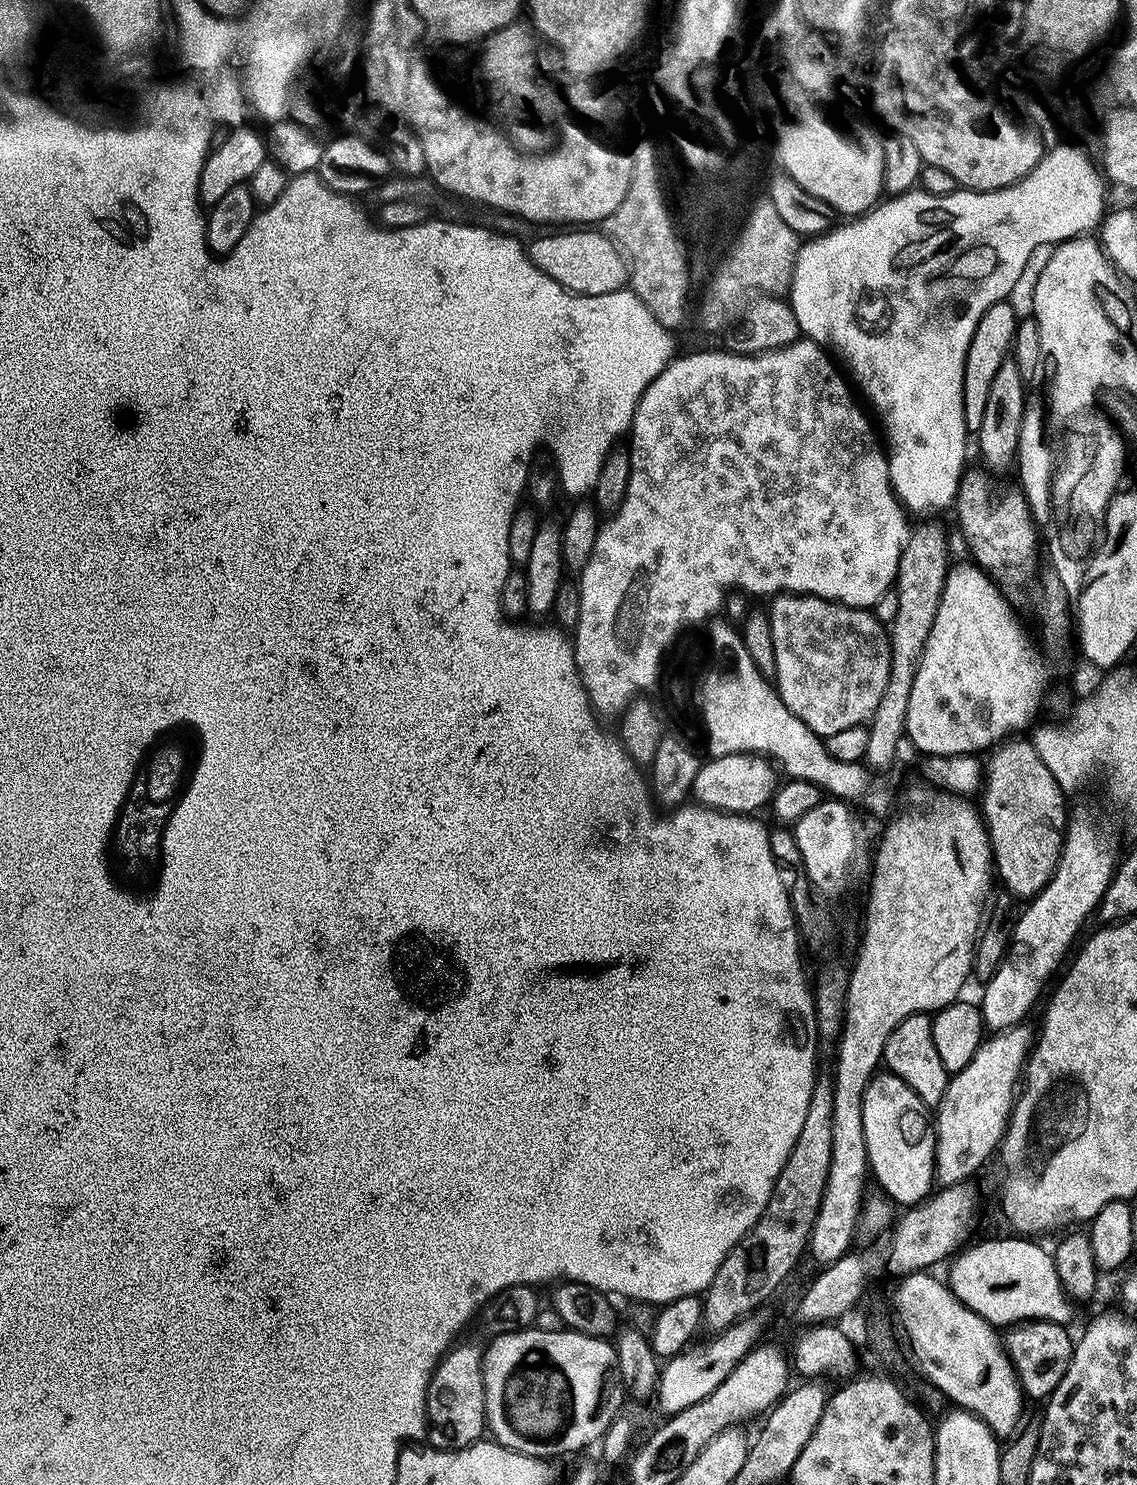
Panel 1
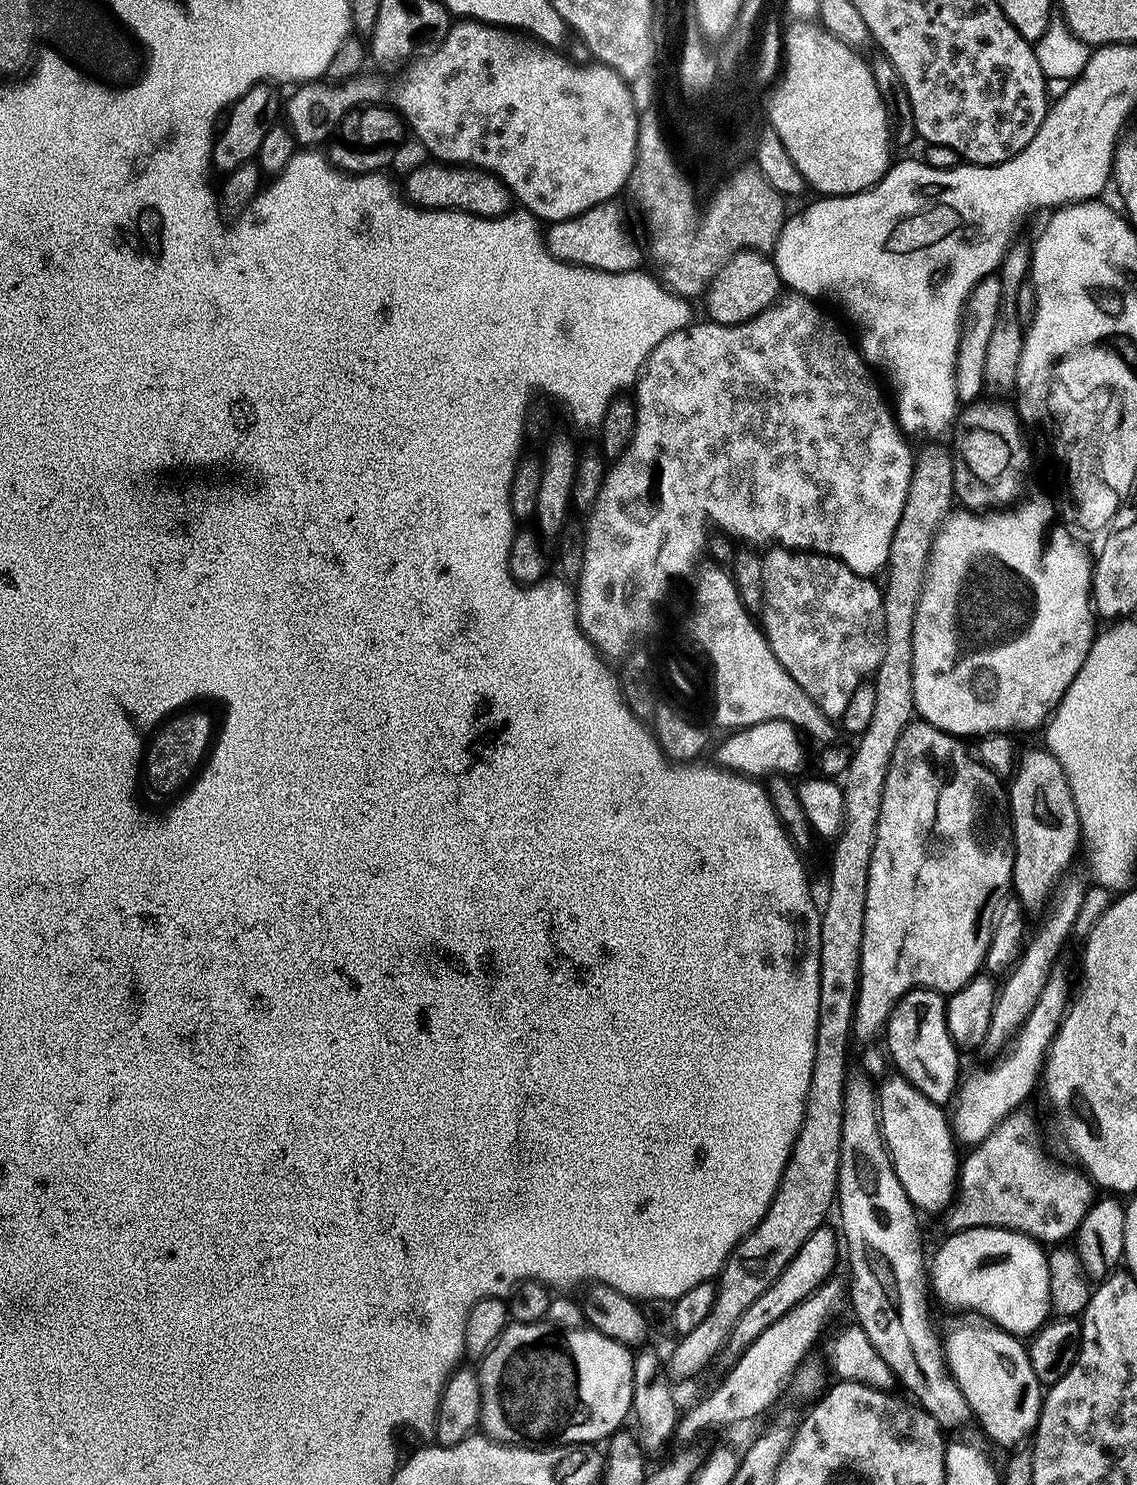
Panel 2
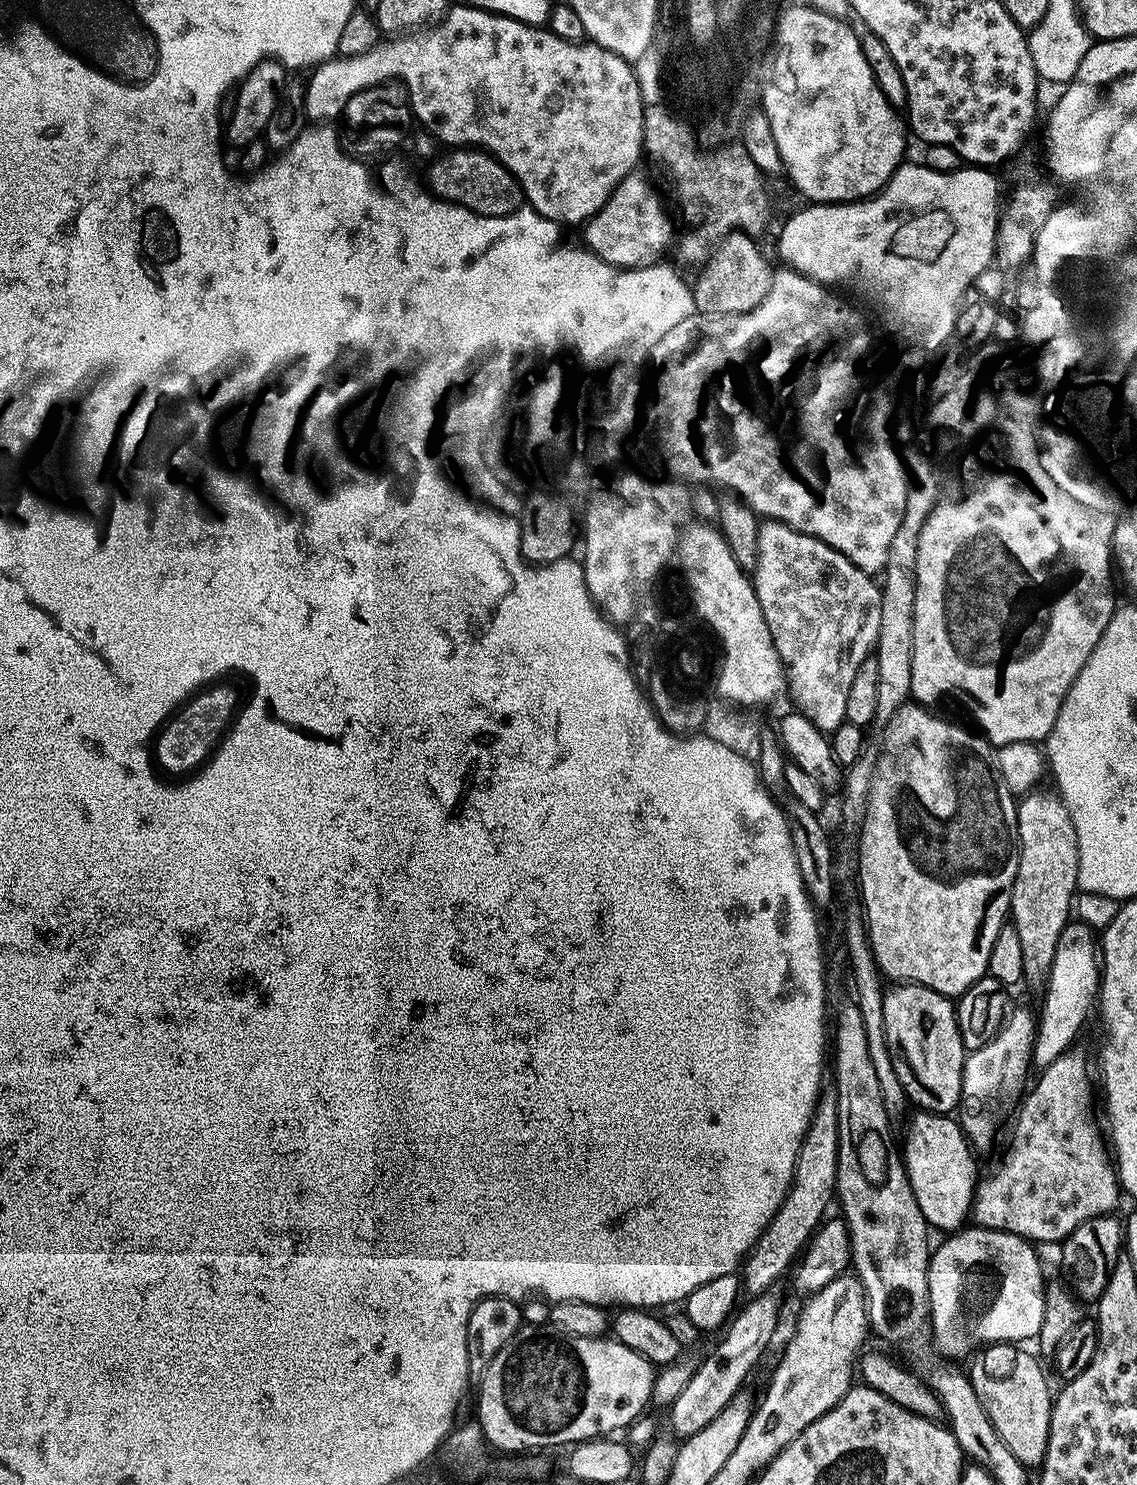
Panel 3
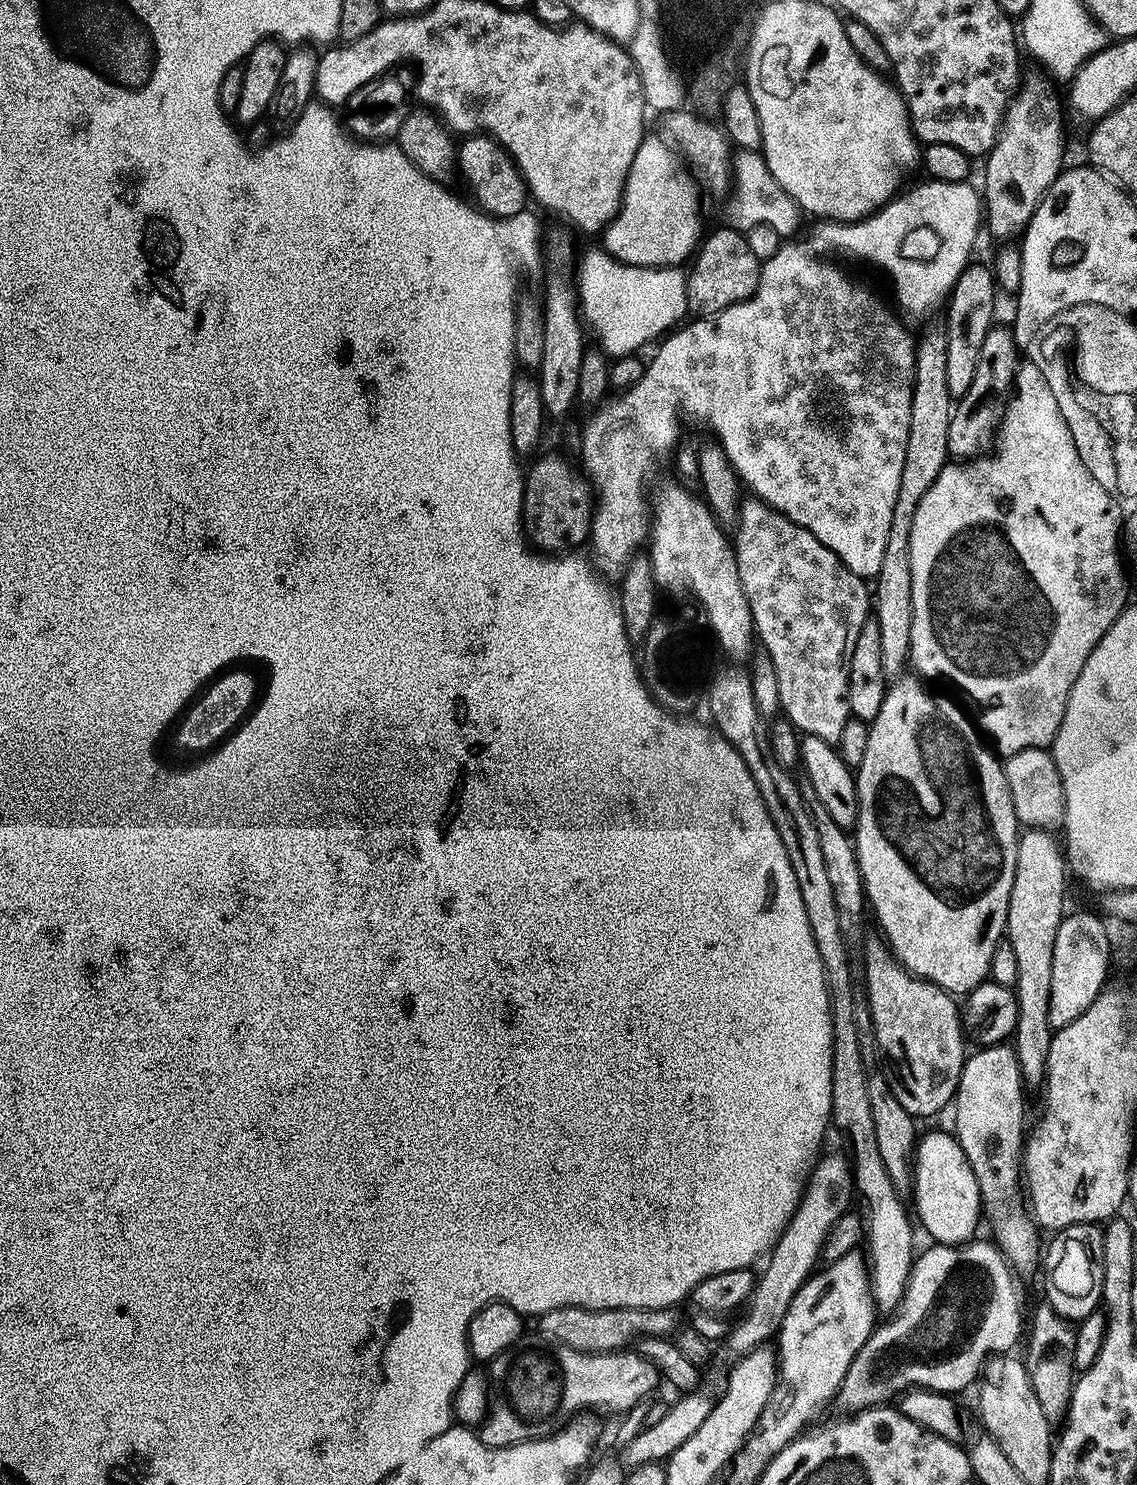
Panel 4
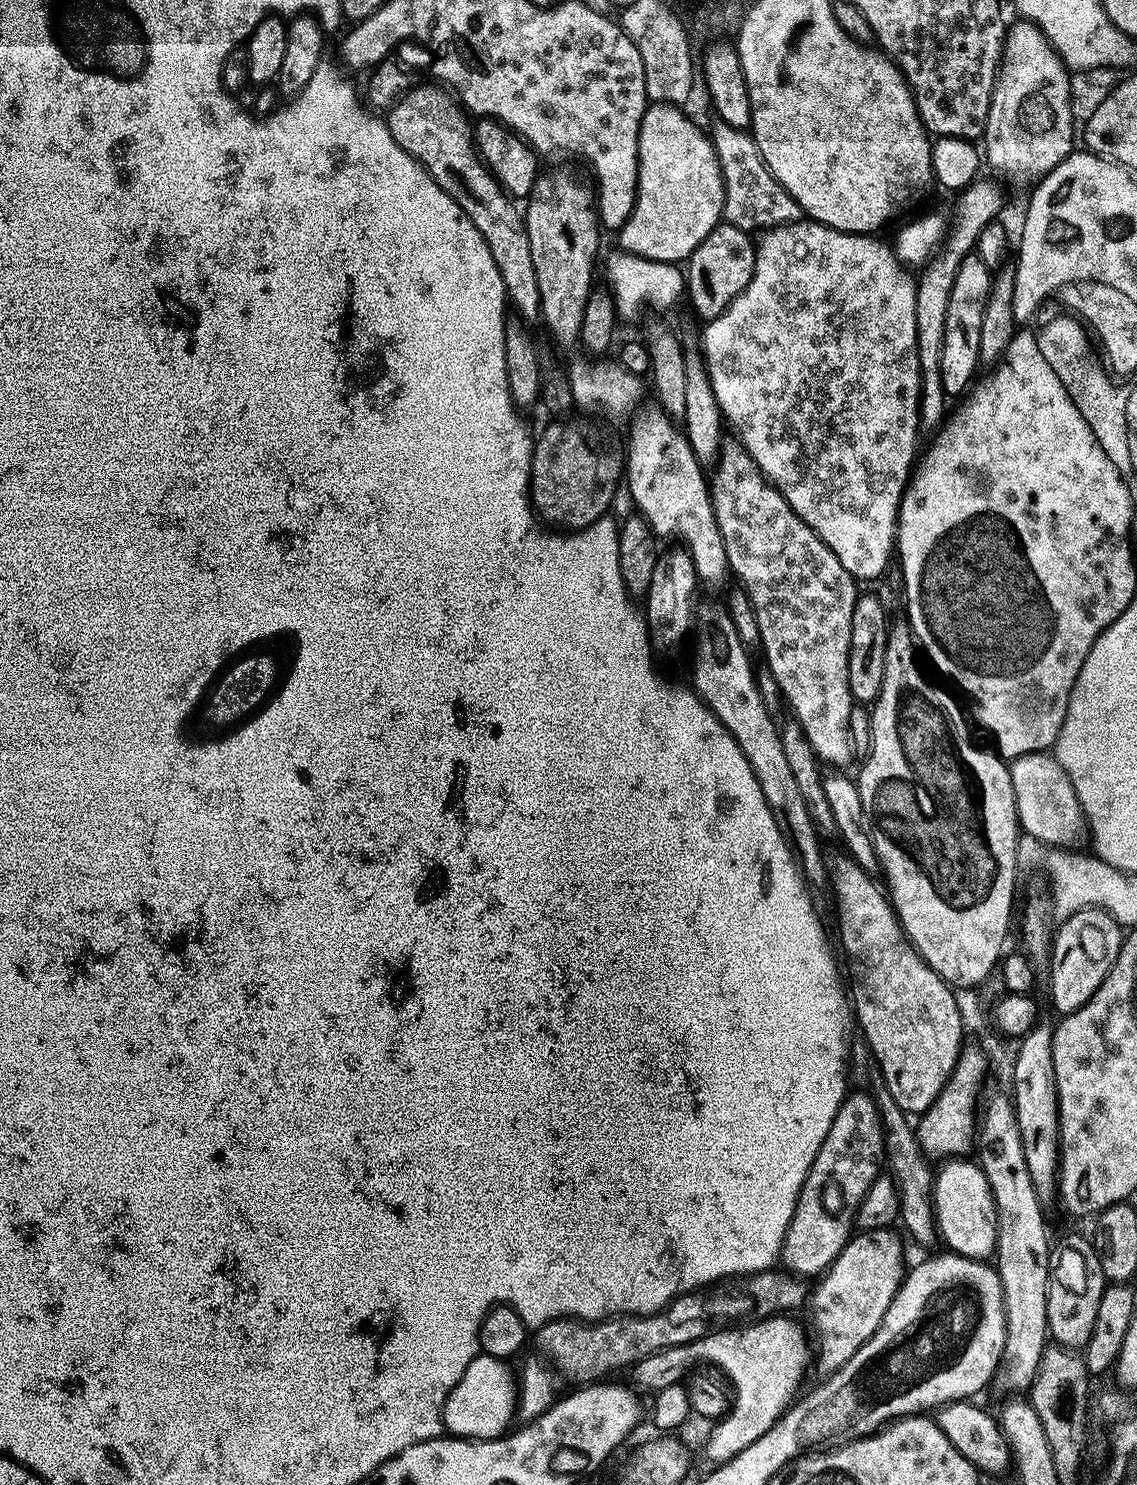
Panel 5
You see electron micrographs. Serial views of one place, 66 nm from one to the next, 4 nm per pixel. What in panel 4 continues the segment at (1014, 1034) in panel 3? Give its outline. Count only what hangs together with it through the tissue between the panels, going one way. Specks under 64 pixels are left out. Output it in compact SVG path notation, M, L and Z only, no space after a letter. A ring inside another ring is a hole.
M1007 1043L984 1046L967 1057L960 1081L956 1087L954 1109L956 1108L956 1141L962 1146L970 1166L974 1170L974 1178L980 1187L980 1199L986 1202L986 1216L992 1219L994 1243L1009 1265L1017 1273L1032 1272L1040 1260L1040 1240L1036 1237L1038 1225L1032 1218L1029 1205L1026 1203L1026 1192L1022 1187L1022 1161L1026 1143L1026 1124L1024 1128L1024 1092L1026 1085L1020 1073L1019 1060L1015 1047Z

